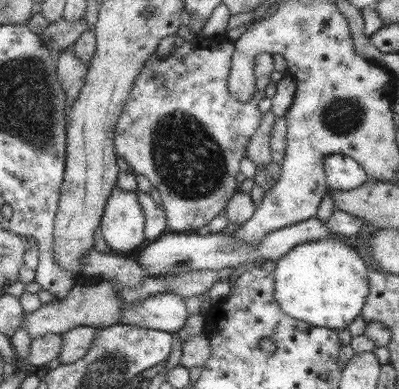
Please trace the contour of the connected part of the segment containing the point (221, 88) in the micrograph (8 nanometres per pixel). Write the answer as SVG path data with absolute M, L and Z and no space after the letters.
M215 35L215 37L194 36L190 42L183 43L178 48L172 45L170 54L164 58L158 58L155 54L148 59L143 70L139 72L138 78L130 91L130 95L126 103L122 107L119 119L115 125L114 147L116 155L124 159L127 168L135 175L143 175L154 189L157 189L161 197L161 206L165 213L165 226L167 233L190 234L200 231L200 227L208 227L206 223L216 217L220 211L226 211L228 200L231 195L240 192L240 181L243 178L240 173L240 163L244 163L244 159L248 159L247 147L251 143L251 137L260 128L260 119L264 117L264 111L260 111L260 103L264 103L264 95L268 95L268 83L272 83L272 72L276 71L276 59L272 59L272 54L262 53L254 58L254 68L252 75L255 76L255 92L250 101L240 103L239 100L232 99L230 91L228 91L228 77L232 71L232 55L235 54L235 43L232 39L228 39L227 35Z

